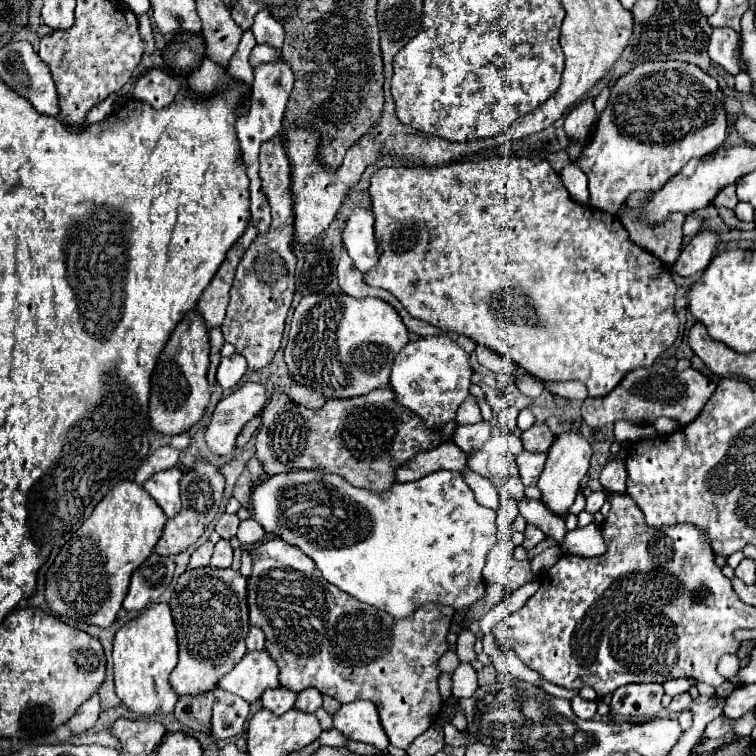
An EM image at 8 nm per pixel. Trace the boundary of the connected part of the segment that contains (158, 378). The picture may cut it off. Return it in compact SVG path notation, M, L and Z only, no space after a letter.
M194 309L190 311L176 331L172 333L168 345L164 347L160 361L152 373L152 391L150 391L150 423L152 429L160 435L180 435L190 431L204 415L208 401L210 401L210 389L208 389L208 329L204 325L204 319Z

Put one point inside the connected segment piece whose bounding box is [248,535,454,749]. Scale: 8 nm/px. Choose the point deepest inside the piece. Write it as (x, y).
(392, 662)

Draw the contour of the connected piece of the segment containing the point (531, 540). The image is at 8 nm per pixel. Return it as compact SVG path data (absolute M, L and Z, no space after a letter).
M526 525L522 547L524 547L524 549L534 549L538 543L540 543L540 529L534 527L534 525Z

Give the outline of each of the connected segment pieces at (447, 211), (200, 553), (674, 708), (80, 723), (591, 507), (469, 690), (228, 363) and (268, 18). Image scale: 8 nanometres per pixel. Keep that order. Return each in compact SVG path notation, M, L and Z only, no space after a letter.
M494 157L478 163L450 163L442 167L382 167L370 179L372 213L376 219L376 241L380 247L380 263L364 275L368 285L382 287L406 307L406 311L446 333L470 337L476 345L484 345L500 355L512 359L532 377L542 381L580 381L588 389L588 397L604 397L624 379L626 373L638 367L650 367L678 337L678 315L674 313L676 285L668 267L664 267L652 253L634 245L628 231L614 213L596 211L594 207L576 203L560 181L560 175L548 161L536 157Z
M206 541L204 545L200 545L192 557L190 557L190 567L206 567L210 563L210 555L212 555L212 541Z
M682 693L682 695L676 695L676 697L672 699L672 703L668 705L668 711L672 711L672 713L680 713L680 711L690 709L690 705L692 705L692 697L690 697L690 693Z
M94 693L94 695L68 719L66 725L70 727L70 731L72 731L74 735L78 735L78 733L88 731L88 729L96 723L98 715L100 715L100 701L98 701L98 695Z
M604 491L592 493L592 495L586 499L586 511L588 511L588 513L596 513L596 511L600 511L600 507L604 505L604 501L606 501Z
M460 663L458 669L452 673L452 695L462 699L474 695L476 689L478 689L476 671L472 669L470 663Z
M234 353L230 357L222 357L218 373L216 373L216 381L220 383L220 387L224 391L228 391L240 383L244 373L246 373L246 359L242 355Z
M268 7L260 9L254 17L254 25L252 25L252 33L256 37L258 43L266 43L272 45L276 49L282 47L284 41L284 29L280 27L280 23L270 15Z

